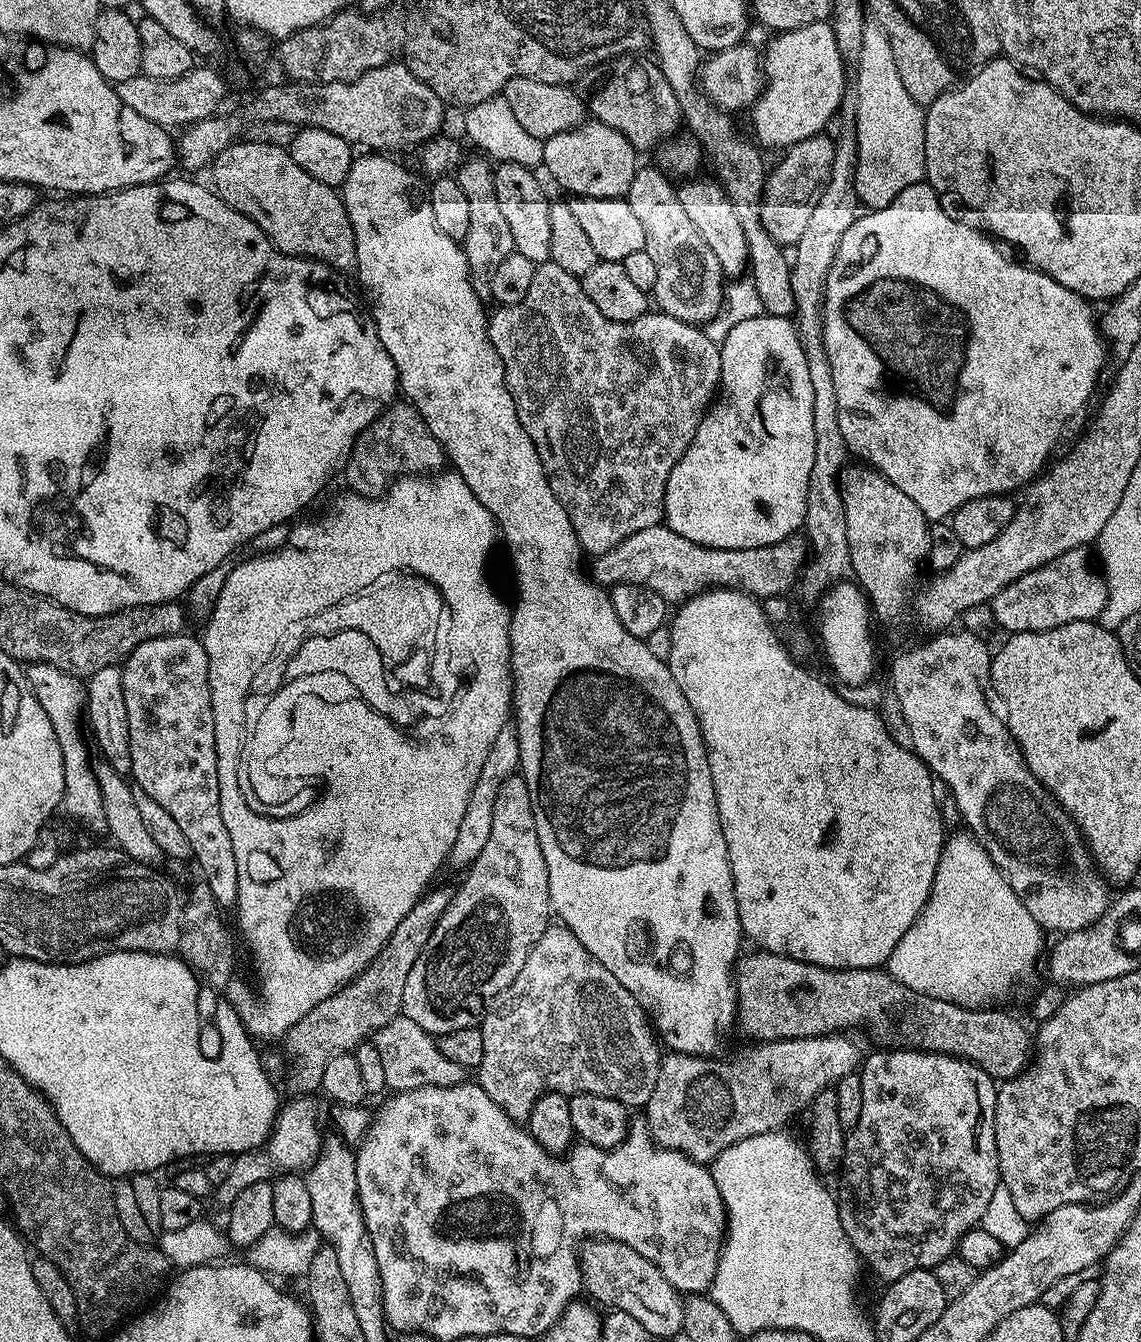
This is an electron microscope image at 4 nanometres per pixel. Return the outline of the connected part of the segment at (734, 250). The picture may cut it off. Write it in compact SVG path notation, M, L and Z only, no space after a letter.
M685 179L681 183L684 185L679 185L676 188L678 202L682 202L682 210L686 210L690 222L694 222L698 234L702 234L702 238L709 244L710 250L714 250L714 254L718 254L718 266L722 266L725 277L741 275L743 273L741 272L742 268L747 269L749 262L748 243L746 242L746 234L742 230L738 210L730 202L728 195L725 194L724 187L715 179L700 179Z

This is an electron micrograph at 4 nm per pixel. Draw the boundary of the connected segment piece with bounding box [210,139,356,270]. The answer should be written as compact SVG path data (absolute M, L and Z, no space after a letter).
M250 139L231 144L222 150L210 165L212 171L211 187L216 195L222 197L234 210L244 213L256 223L268 236L269 242L279 252L287 256L302 256L310 260L322 260L333 269L355 269L356 243L354 230L350 226L350 218L346 214L346 206L341 193L335 188L318 182L318 178L310 178L298 162L294 162L291 151L269 144L259 144Z

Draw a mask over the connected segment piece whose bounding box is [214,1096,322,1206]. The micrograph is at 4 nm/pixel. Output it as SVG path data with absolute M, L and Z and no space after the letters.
M298 1096L288 1101L276 1113L276 1121L272 1133L261 1148L249 1152L238 1152L232 1156L230 1174L215 1185L214 1200L223 1206L230 1206L246 1186L254 1186L254 1182L263 1180L272 1182L281 1174L300 1174L311 1168L312 1163L322 1151L320 1144L320 1108L312 1096Z

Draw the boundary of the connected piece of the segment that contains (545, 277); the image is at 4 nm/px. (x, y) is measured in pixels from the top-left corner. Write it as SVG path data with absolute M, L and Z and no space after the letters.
M551 262L536 265L534 279L530 281L530 290L526 290L526 298L517 304L506 304L495 309L488 318L488 337L502 358L504 367L504 385L514 398L514 406L518 410L518 418L530 434L534 446L540 455L546 478L550 482L550 490L562 502L566 514L570 514L570 526L574 526L574 534L578 538L581 549L595 558L614 550L638 530L646 530L650 526L661 523L664 519L664 495L666 482L670 478L670 470L674 470L682 454L690 446L694 434L700 425L720 387L720 344L711 340L703 327L687 324L659 310L649 310L634 322L614 322L601 314L598 306L586 298L577 277L566 274L562 266Z

